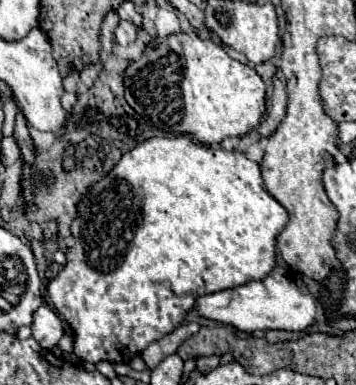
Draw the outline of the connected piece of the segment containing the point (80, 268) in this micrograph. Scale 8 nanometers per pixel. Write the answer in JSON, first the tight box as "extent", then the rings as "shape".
{"extent":[48,135,288,363],"shape":[[[188,135],[178,137],[150,137],[138,143],[134,149],[122,155],[122,159],[114,165],[114,169],[98,183],[94,183],[88,193],[76,205],[76,217],[72,221],[72,237],[74,245],[66,251],[68,263],[64,269],[50,281],[48,297],[54,309],[70,323],[74,329],[74,353],[88,363],[130,363],[136,355],[140,355],[150,343],[170,335],[186,317],[188,311],[194,309],[196,299],[208,293],[240,287],[252,279],[266,277],[276,263],[276,237],[288,223],[286,209],[262,187],[260,167],[258,163],[246,159],[240,151],[226,151],[220,147],[204,145],[194,141]]]}

